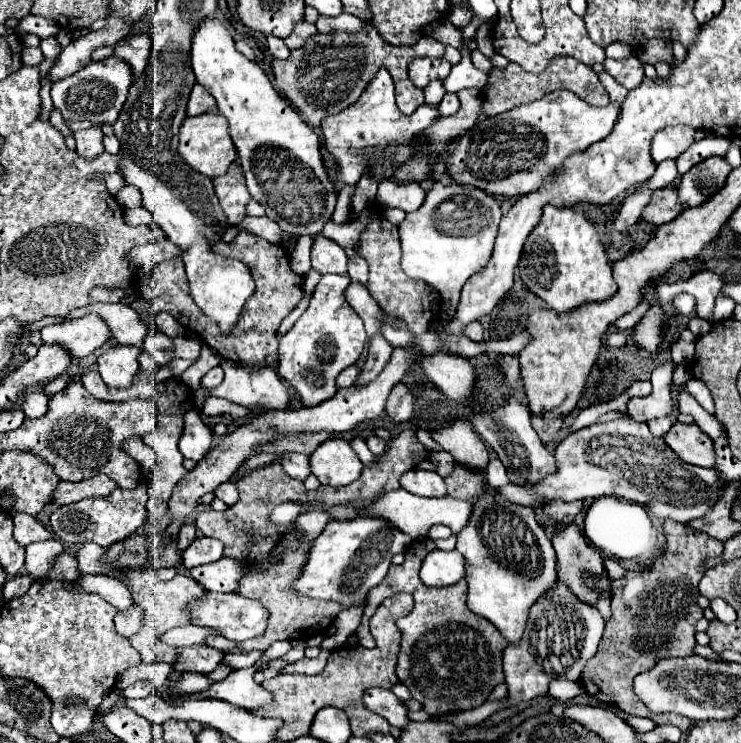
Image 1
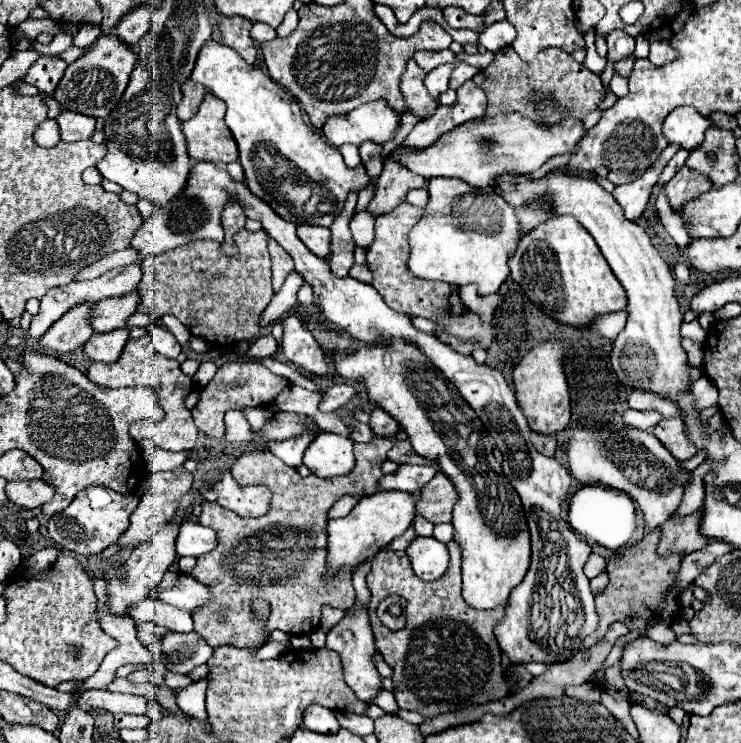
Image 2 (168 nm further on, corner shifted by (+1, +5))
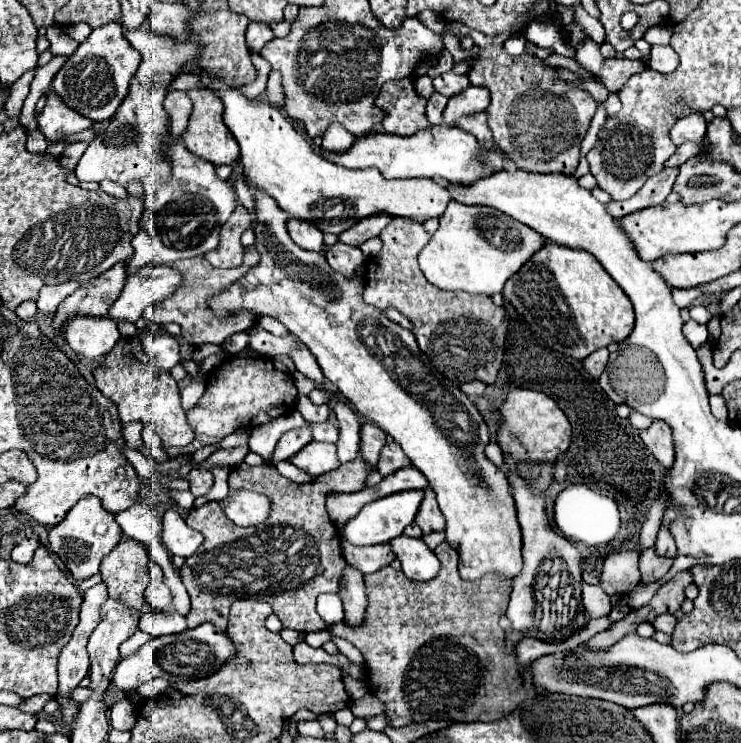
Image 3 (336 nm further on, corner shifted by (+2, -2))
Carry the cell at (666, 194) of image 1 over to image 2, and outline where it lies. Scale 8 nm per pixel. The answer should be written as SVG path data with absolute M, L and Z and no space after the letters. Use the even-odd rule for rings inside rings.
M683 166L669 184L665 184L665 192L669 196L669 202L673 208L679 208L687 202L691 202L693 198L701 196L703 192L707 192L711 188L711 180L707 180L707 176L697 176L697 172L691 172L691 168Z

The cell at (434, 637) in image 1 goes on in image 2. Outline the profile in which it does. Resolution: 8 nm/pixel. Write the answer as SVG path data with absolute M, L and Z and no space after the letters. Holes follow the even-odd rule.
M379 552L373 570L367 574L367 588L371 590L371 604L369 604L369 618L375 634L375 648L377 654L383 656L383 660L393 668L393 690L395 690L395 700L399 708L419 712L423 716L437 716L445 712L455 712L459 708L467 708L473 704L485 704L493 700L501 700L509 696L509 686L503 674L501 666L501 650L499 644L493 636L493 626L501 622L505 610L495 608L495 610L475 610L469 604L465 604L461 596L461 580L443 580L443 584L429 584L421 582L409 564L409 558L397 558L395 552ZM387 596L401 596L407 600L405 612L407 612L407 628L391 632L381 624L377 618L375 610L381 600Z

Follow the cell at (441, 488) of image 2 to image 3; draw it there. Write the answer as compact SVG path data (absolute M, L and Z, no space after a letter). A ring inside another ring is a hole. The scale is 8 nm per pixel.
M430 487L424 491L424 501L416 513L416 523L420 525L422 533L444 531L444 515L436 503L436 493Z

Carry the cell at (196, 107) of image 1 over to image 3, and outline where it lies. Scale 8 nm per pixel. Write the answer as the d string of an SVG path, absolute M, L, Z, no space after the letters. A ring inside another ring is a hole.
M170 91L166 95L164 107L170 115L170 133L174 137L180 137L186 129L190 113L192 113L192 101L190 101L188 93L186 91Z

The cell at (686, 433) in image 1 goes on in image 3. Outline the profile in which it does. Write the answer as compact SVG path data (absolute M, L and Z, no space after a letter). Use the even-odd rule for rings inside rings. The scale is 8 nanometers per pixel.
M654 421L646 431L640 431L640 437L666 469L674 465L674 439L668 423Z

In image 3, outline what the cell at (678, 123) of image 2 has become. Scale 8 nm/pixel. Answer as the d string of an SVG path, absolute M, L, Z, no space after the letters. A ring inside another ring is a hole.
M688 115L674 123L670 129L670 139L674 145L682 145L684 141L700 143L706 135L706 121L702 115Z

